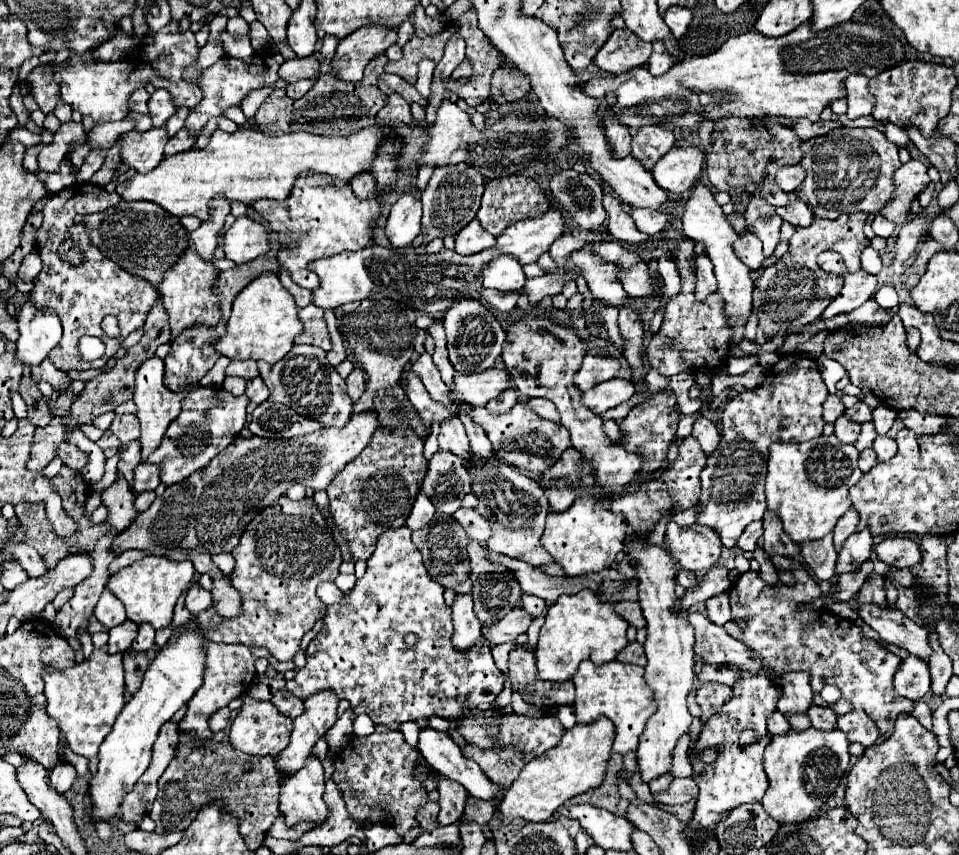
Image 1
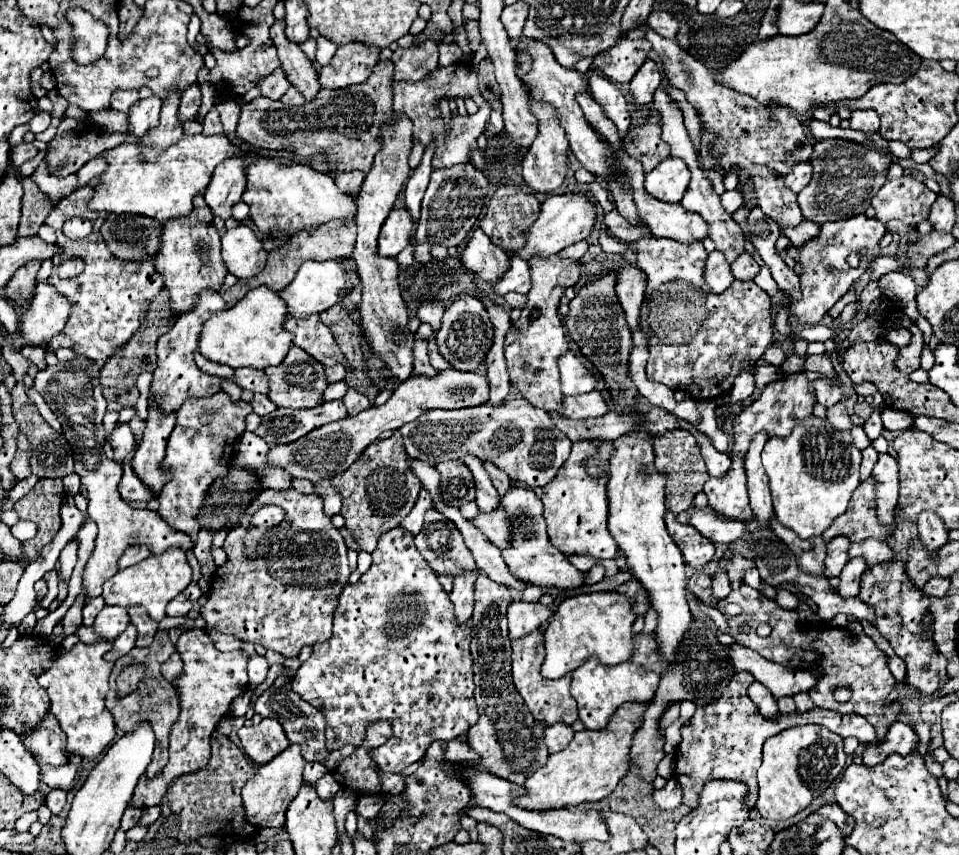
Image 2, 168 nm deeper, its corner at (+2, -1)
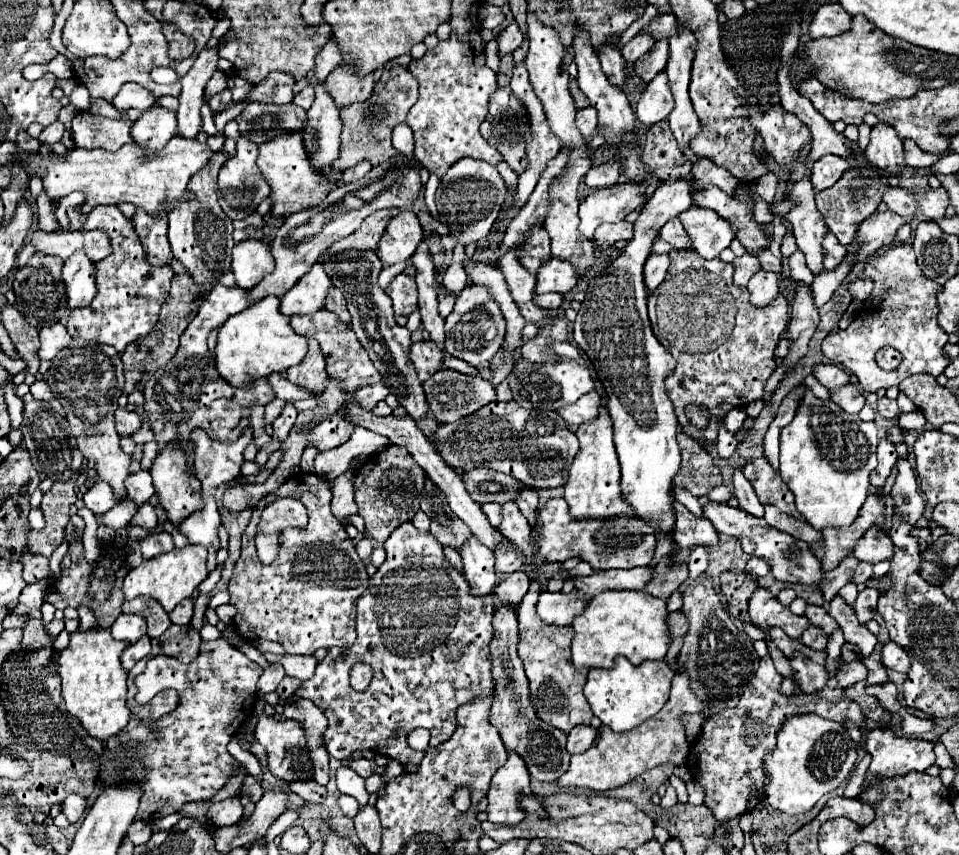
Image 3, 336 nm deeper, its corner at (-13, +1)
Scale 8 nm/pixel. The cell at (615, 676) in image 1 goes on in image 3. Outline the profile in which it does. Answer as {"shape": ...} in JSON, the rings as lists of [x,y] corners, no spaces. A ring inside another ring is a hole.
{"shape":[[[617,657],[613,669],[589,671],[583,693],[591,705],[591,711],[595,713],[595,717],[599,717],[603,725],[611,727],[613,731],[629,731],[661,711],[661,707],[669,699],[671,679],[673,671],[669,671],[665,661],[651,661],[633,667],[625,657]]]}

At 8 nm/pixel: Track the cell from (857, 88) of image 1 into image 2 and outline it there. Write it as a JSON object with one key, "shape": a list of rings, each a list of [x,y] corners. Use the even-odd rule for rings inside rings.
{"shape":[[[858,109],[858,111],[852,111],[852,117],[850,117],[850,127],[852,129],[860,129],[864,133],[874,133],[880,129],[880,121],[878,121],[878,113],[872,109]]]}

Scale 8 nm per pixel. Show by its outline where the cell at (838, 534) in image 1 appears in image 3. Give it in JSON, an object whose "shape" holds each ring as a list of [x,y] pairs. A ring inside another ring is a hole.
{"shape":[[[849,555],[847,559],[843,559],[839,563],[837,569],[827,571],[827,575],[823,577],[823,587],[819,587],[821,593],[823,593],[823,599],[827,603],[839,593],[839,589],[843,585],[847,585],[851,581],[851,577],[853,577],[853,573],[857,569],[857,563],[859,563],[859,559],[855,559],[855,555]]]}

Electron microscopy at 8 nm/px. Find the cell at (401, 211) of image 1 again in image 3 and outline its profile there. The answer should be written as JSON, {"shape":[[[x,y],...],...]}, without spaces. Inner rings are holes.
{"shape":[[[401,211],[395,219],[391,219],[387,231],[377,243],[375,253],[379,255],[383,267],[395,265],[399,261],[409,261],[421,239],[423,239],[423,227],[419,225],[415,213]]]}

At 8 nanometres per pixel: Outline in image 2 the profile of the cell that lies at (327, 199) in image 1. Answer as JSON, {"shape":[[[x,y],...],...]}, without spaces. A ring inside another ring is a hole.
{"shape":[[[258,159],[248,167],[246,177],[248,185],[242,201],[250,207],[250,217],[264,235],[270,235],[274,229],[292,235],[306,225],[322,225],[334,219],[352,221],[356,217],[354,197],[340,193],[332,175],[318,173],[308,165],[284,163],[280,159]]]}

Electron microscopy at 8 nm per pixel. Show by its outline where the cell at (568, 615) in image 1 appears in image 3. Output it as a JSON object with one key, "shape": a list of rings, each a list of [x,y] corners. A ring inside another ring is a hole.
{"shape":[[[603,591],[601,595],[595,595],[587,603],[583,615],[573,621],[573,665],[577,669],[611,669],[617,655],[627,657],[631,665],[641,665],[643,661],[663,661],[671,645],[667,617],[667,601],[655,599],[645,591]]]}

